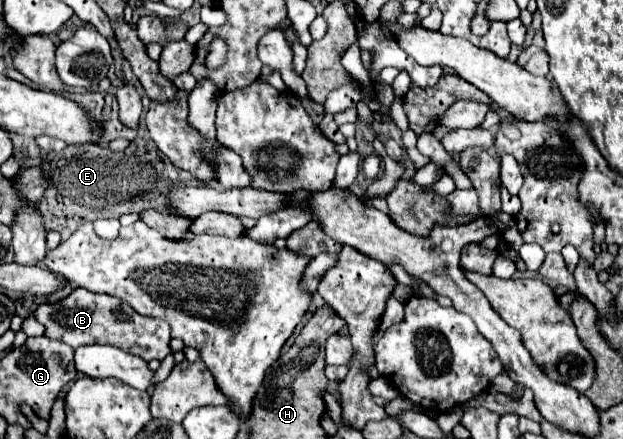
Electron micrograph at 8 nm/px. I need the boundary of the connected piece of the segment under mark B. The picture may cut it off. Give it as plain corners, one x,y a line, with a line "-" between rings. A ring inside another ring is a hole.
82,287
74,289
60,303
40,305
34,317
46,327
46,337
60,339
72,349
82,345
92,345
92,343
114,345
118,349
124,349
130,355
142,357
144,361
152,361
152,359
162,361
166,355
172,353
170,325
166,325
166,321
142,317
140,313
134,313
134,309
130,309
130,305
126,305
118,297
90,293

